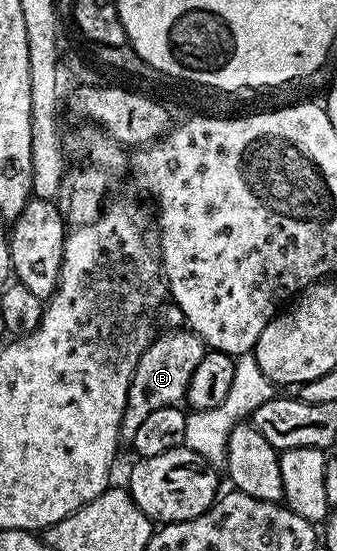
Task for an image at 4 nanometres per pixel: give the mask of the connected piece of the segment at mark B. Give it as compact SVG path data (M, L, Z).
M175 329L167 334L171 335L160 334L151 340L145 353L141 353L137 361L137 369L133 369L125 413L121 417L120 444L134 444L137 428L149 418L149 413L182 404L187 398L187 386L191 384L193 373L201 365L205 344L202 337L190 329Z

